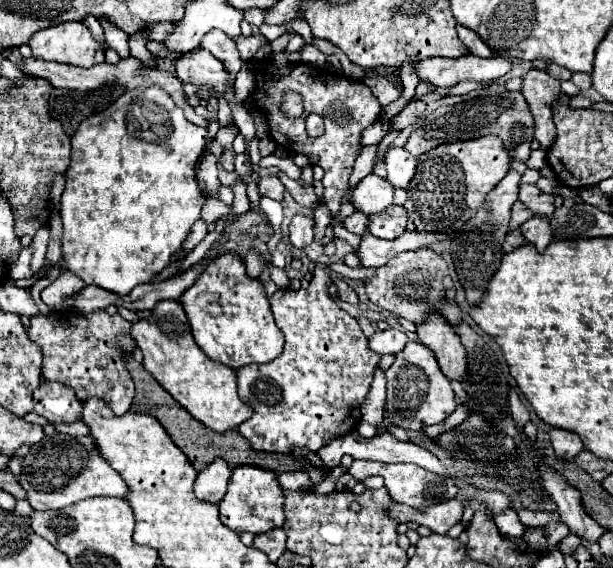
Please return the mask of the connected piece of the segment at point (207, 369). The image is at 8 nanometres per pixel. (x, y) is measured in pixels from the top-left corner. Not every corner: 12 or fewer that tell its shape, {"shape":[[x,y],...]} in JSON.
{"shape":[[179,300],[131,326],[145,370],[199,422],[237,428],[237,374],[197,348]]}

